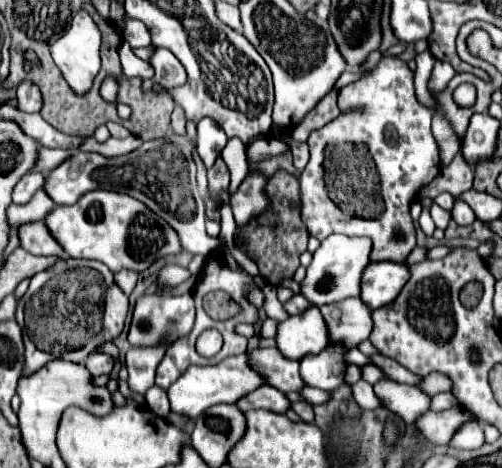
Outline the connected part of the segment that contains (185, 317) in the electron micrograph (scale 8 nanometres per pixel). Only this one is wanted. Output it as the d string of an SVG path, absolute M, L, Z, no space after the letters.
M157 295L139 297L137 303L135 303L135 309L133 309L133 319L131 319L131 327L129 327L129 343L137 345L137 347L139 345L141 347L157 345L161 341L173 343L177 337L191 331L193 319L195 319L195 305L193 305L191 295L181 295L181 297L157 297Z

